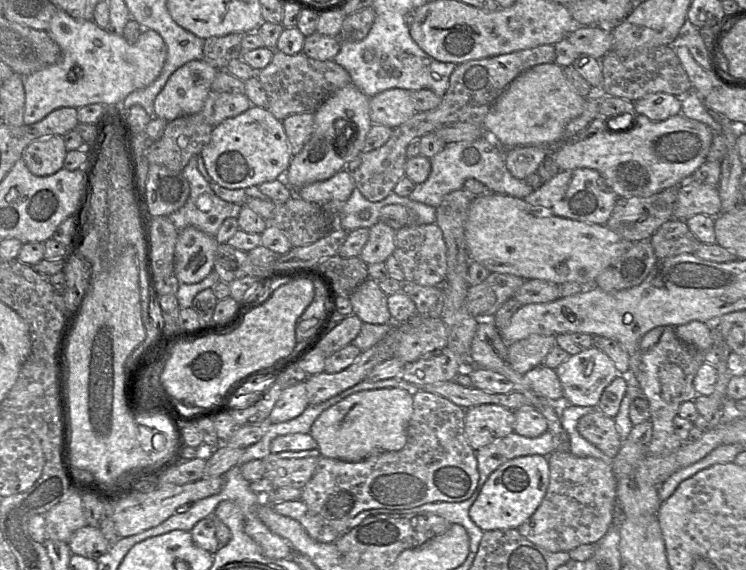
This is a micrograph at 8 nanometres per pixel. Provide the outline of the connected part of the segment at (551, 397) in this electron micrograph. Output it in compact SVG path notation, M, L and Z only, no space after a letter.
M541 364L525 373L524 377L535 394L556 404L564 404L563 388L555 369Z

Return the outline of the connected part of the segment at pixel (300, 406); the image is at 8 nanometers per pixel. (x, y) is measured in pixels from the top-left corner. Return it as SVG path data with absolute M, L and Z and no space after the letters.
M300 382L282 389L268 418L271 423L285 422L299 416L307 406L305 382Z

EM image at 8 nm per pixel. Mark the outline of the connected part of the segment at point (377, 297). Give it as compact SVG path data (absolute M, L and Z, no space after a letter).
M368 277L357 286L349 298L353 314L363 323L375 325L392 323L388 309L388 296L375 280Z

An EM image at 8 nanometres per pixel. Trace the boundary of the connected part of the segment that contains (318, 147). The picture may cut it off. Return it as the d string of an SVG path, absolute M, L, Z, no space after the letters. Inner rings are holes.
M350 83L333 93L320 105L314 113L310 139L301 152L292 157L288 170L284 174L284 181L292 190L299 190L306 185L331 178L362 153L366 136L372 126L369 99L353 83ZM351 124L355 124L358 137L354 145L347 150L347 145L345 143L344 146L342 145L343 128L348 126L351 129Z

